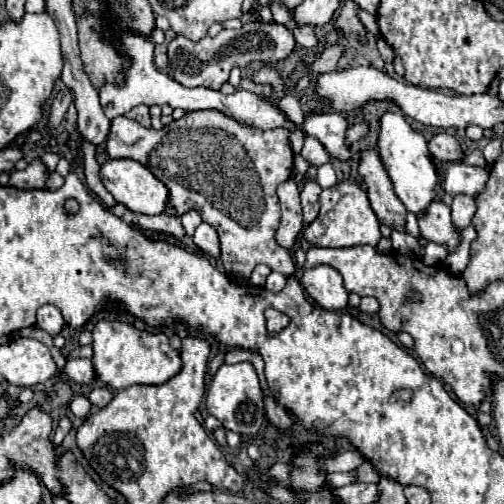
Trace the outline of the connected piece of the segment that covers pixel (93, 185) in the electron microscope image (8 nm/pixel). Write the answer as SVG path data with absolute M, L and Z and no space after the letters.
M82 141L82 153L84 153L84 173L86 173L86 185L88 185L88 189L104 203L104 205L108 205L108 207L112 207L116 201L114 201L114 197L104 189L104 185L102 185L102 181L100 181L100 165L98 165L98 161L96 161L96 147L94 145L90 145L90 143L86 143L86 141Z

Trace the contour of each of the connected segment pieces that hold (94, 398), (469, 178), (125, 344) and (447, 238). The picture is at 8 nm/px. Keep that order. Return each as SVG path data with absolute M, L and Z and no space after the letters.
M98 387L90 391L90 403L96 407L106 407L112 401L112 391L106 387Z
M456 161L446 169L444 191L448 195L458 195L458 193L478 195L484 189L486 181L488 181L486 167L472 167L462 161Z
M100 321L94 327L92 337L94 337L92 363L96 379L112 389L124 389L136 383L160 385L174 377L174 373L178 373L182 367L178 351L170 347L168 337L164 333L138 331L122 321Z
M432 201L430 209L426 209L422 217L418 217L418 225L420 225L420 235L426 237L428 241L442 243L448 247L448 251L456 249L460 233L454 229L450 221L450 207L444 205L442 201Z

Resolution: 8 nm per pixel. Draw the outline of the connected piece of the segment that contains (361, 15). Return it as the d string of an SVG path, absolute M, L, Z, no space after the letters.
M358 9L358 19L364 23L364 27L370 31L370 33L378 33L378 23L376 23L376 17L370 15L368 11L364 9Z

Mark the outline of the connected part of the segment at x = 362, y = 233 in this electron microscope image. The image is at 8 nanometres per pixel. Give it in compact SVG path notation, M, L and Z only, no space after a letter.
M340 181L330 189L324 189L320 193L320 215L316 217L316 221L312 221L306 229L304 229L304 239L314 245L314 247L356 247L356 245L372 245L376 247L376 243L380 241L380 221L374 215L370 201L366 197L366 193L362 191L362 187L356 181Z

